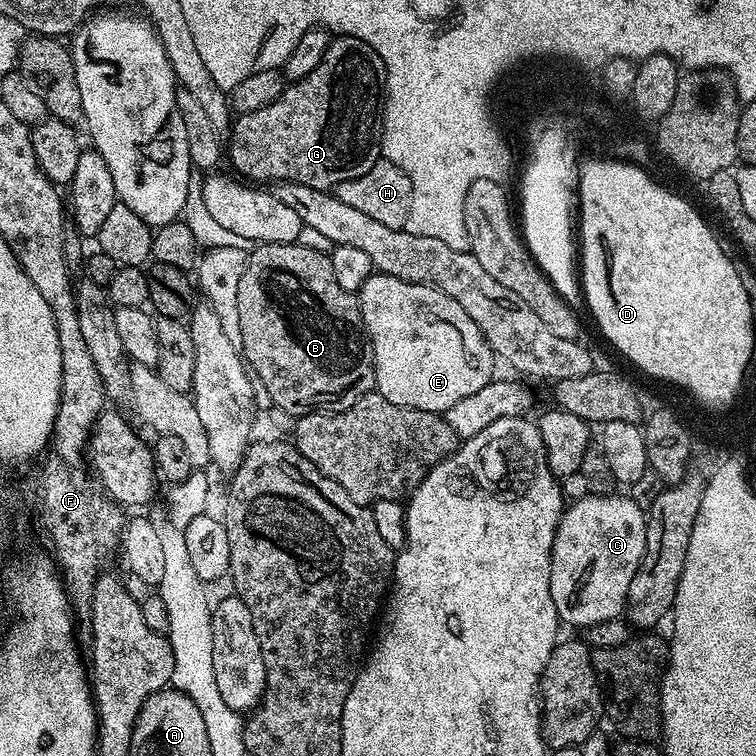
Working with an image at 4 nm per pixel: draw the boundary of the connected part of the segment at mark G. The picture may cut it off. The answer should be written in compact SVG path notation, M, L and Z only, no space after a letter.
M336 36L331 46L326 50L326 54L322 54L322 62L318 62L318 66L314 66L314 70L310 70L310 74L306 74L306 78L289 83L283 94L274 102L270 102L270 106L262 106L262 110L254 110L253 112L241 112L235 117L230 133L232 145L229 143L226 148L227 159L229 161L232 159L233 166L244 175L241 177L248 182L260 182L256 180L294 182L323 192L335 190L342 182L350 182L350 178L362 178L362 174L366 174L366 170L370 170L370 166L374 166L374 162L381 160L380 134L384 130L382 109L385 95L386 73L384 63L382 58L378 58L378 54L372 49L372 45L353 36Z

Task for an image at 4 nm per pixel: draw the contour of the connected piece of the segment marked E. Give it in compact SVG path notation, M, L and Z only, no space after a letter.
M371 274L360 288L358 299L362 310L362 318L364 319L363 331L372 344L373 362L376 371L375 391L380 392L382 398L386 398L386 402L394 402L394 406L410 406L414 410L426 410L427 412L443 414L450 406L454 406L454 402L459 402L469 394L475 394L476 391L482 390L482 386L486 386L493 380L495 372L492 371L495 370L496 364L498 365L498 360L492 348L486 342L482 330L478 330L478 326L474 326L474 318L470 318L470 314L466 314L466 310L462 310L462 306L458 306L458 302L454 302L454 298L450 298L440 288L431 288L429 284L406 282L402 278L394 278L393 276Z

